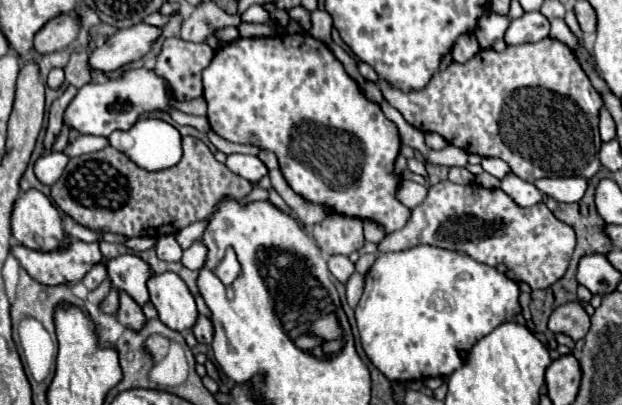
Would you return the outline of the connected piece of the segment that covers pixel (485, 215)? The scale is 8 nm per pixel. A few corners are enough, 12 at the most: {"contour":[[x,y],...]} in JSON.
{"contour":[[442,181],[378,249],[434,245],[546,289],[576,235],[544,203]]}

